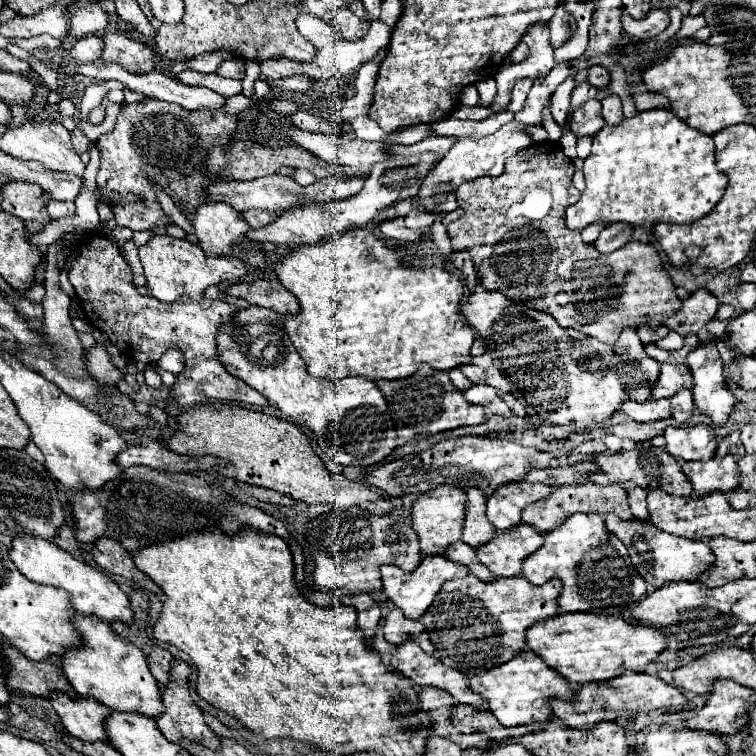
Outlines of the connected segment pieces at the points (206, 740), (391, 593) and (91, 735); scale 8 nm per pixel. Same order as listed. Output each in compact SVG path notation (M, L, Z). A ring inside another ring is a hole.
M171 680L167 684L163 690L163 706L167 710L163 716L157 716L155 722L169 742L179 744L181 740L193 740L209 750L219 750L221 740L205 724L203 712L195 706L185 682Z
M427 556L419 568L415 572L403 572L401 568L397 566L383 566L381 568L381 578L383 578L383 592L387 594L387 598L403 610L405 618L411 618L411 620L417 620L421 618L429 606L433 604L433 598L437 596L437 592L441 590L443 582L447 580L455 580L455 578L465 578L469 574L469 568L467 566L461 566L457 562L451 562L447 560L445 556Z
M53 696L49 700L71 736L83 742L97 742L97 740L107 742L103 722L107 720L107 716L111 716L111 710L107 710L103 704L91 698L71 700L69 696Z

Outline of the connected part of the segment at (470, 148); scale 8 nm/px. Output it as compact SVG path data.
M509 122L505 124L499 132L479 138L479 140L459 140L453 144L453 148L441 158L441 162L435 166L435 172L431 172L431 176L427 176L427 180L423 182L423 188L417 196L417 202L435 214L441 212L451 212L457 208L457 200L455 200L455 192L457 188L467 182L467 180L475 180L481 176L499 176L503 172L505 160L509 156L513 156L515 152L521 152L525 148L529 148L533 144L531 134L527 132L527 126L521 122Z

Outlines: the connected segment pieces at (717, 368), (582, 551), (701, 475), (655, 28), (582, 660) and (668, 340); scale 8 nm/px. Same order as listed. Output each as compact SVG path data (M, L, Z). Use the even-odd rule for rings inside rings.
M715 342L701 344L687 356L695 388L693 400L701 414L709 416L715 426L725 426L737 400L723 376L723 360L715 348Z
M575 514L567 518L563 524L559 524L557 530L543 534L543 538L545 538L543 548L539 548L535 556L529 556L523 562L523 578L527 578L535 586L541 586L551 578L559 578L561 582L565 582L579 568L579 564L583 564L583 556L587 556L587 552L591 550L625 548L621 542L617 542L617 536L613 536L607 530L605 520L599 514Z
M731 454L725 458L711 458L707 462L679 462L685 476L691 480L697 496L713 492L733 492L739 488L739 468Z
M623 10L623 30L637 40L655 38L659 32L663 32L669 26L669 22L671 22L671 18L663 10L651 10L643 20L635 20L635 18L627 16L627 12Z
M593 612L561 614L555 620L535 624L535 628L527 632L527 648L541 656L543 662L557 670L565 680L579 686L607 682L625 672L645 672L647 664L651 664L667 644L669 638L659 628L633 626L623 618Z
M669 332L665 338L653 342L661 350L679 350L683 346L683 338L677 332Z

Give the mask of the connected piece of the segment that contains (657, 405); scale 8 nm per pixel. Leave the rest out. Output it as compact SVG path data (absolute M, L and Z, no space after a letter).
M653 398L643 404L627 402L627 404L623 404L623 412L635 422L657 422L663 418L671 418L671 402L653 400Z

